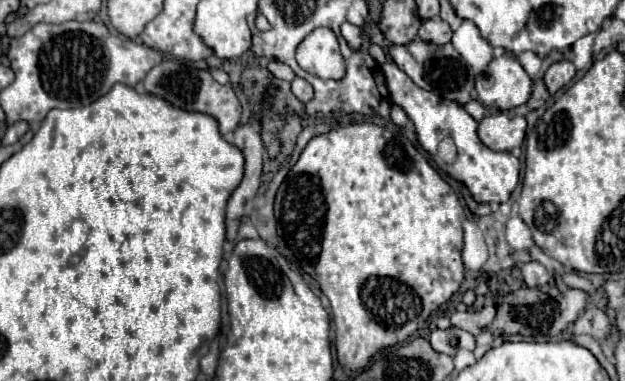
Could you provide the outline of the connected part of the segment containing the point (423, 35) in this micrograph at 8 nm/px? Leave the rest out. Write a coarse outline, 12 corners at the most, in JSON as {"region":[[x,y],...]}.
{"region":[[444,20],[422,22],[422,42],[444,46],[452,40],[452,30]]}

